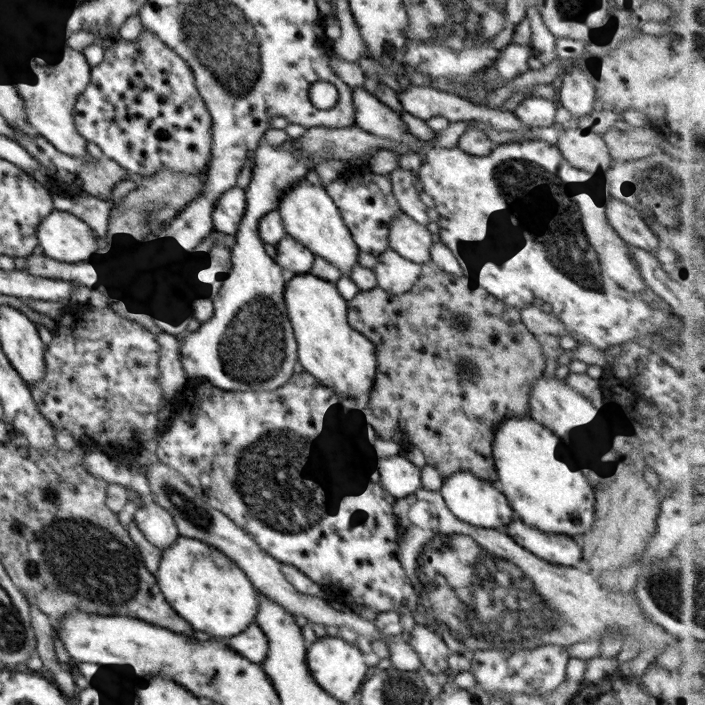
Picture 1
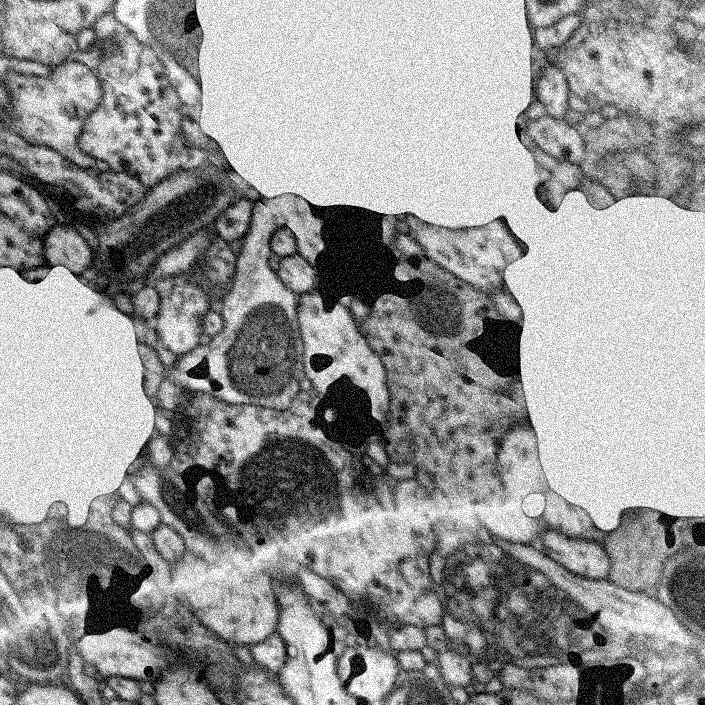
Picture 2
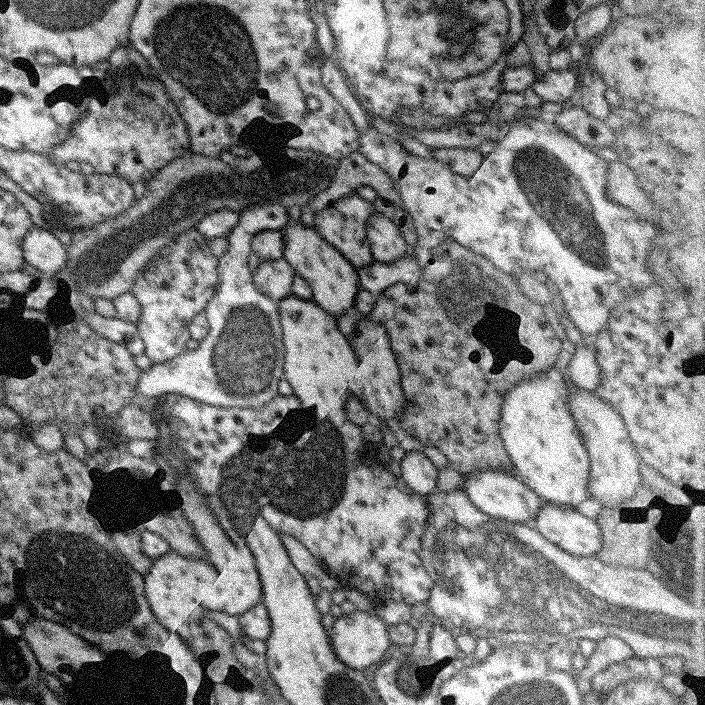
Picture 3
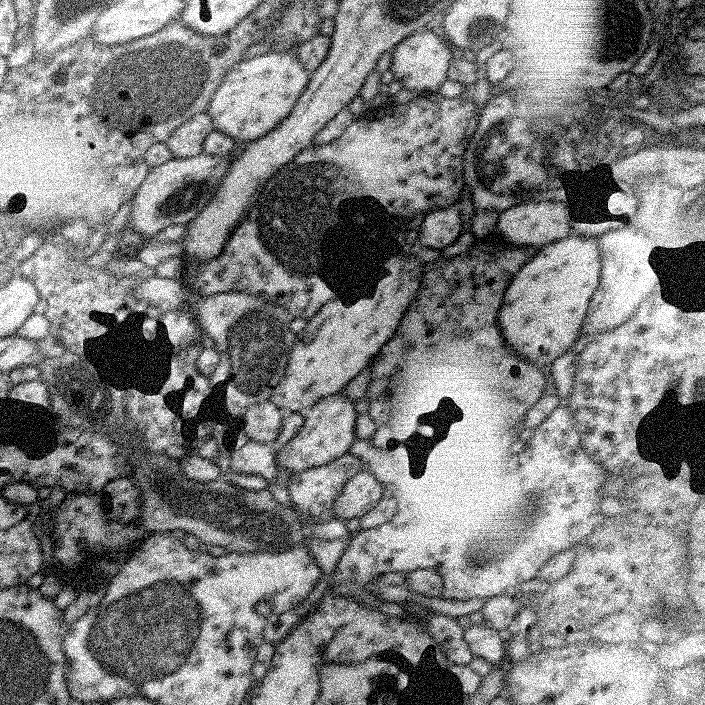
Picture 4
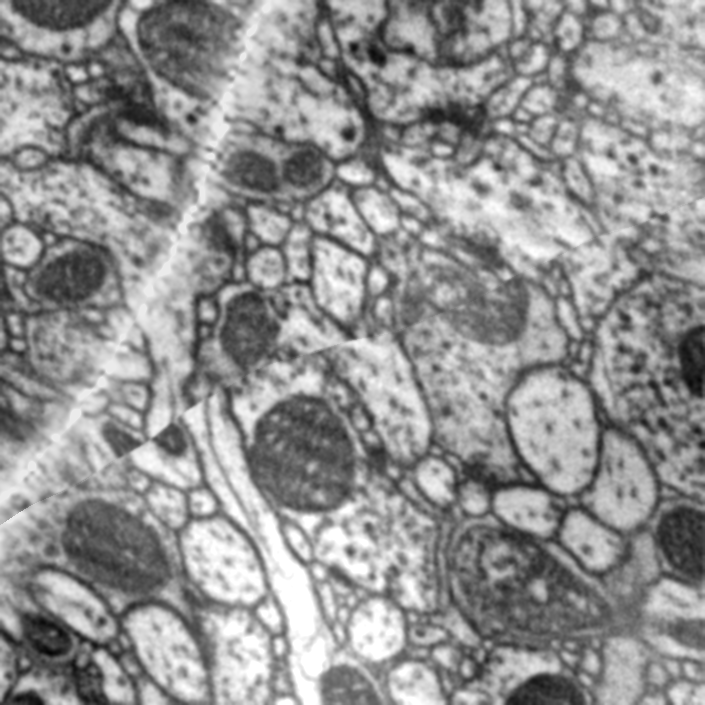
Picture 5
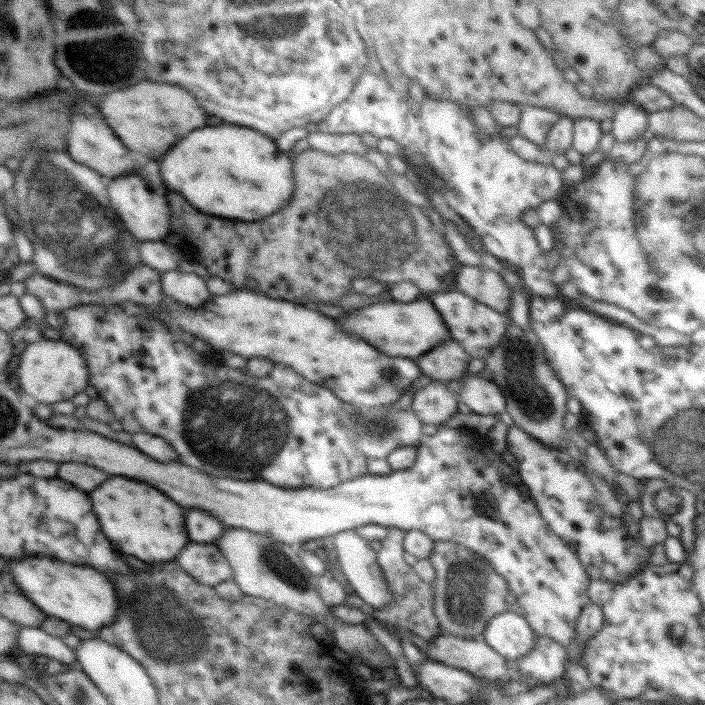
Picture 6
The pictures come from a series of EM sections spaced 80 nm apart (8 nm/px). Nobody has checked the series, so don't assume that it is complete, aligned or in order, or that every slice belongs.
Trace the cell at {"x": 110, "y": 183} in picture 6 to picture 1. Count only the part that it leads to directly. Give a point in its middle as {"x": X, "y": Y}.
{"x": 479, "y": 503}

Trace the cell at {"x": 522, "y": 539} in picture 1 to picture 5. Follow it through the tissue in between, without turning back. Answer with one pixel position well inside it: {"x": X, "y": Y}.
{"x": 599, "y": 548}

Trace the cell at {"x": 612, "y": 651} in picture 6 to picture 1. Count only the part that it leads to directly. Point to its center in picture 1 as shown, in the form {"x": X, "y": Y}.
{"x": 50, "y": 93}

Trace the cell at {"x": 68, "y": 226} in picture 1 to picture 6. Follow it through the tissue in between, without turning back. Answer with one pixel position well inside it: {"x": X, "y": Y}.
{"x": 508, "y": 634}

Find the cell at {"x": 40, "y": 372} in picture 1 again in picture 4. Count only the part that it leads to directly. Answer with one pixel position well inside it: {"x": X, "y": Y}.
{"x": 3, "y": 315}

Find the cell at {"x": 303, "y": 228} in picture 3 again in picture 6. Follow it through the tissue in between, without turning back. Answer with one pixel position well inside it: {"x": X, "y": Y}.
{"x": 403, "y": 328}

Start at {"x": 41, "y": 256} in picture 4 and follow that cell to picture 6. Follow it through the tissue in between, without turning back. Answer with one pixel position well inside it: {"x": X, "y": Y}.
{"x": 411, "y": 609}

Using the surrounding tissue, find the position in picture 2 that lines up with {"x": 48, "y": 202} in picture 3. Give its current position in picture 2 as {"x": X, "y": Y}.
{"x": 67, "y": 199}

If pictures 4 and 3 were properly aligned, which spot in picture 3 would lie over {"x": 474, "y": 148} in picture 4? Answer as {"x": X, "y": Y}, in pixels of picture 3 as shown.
{"x": 436, "y": 562}

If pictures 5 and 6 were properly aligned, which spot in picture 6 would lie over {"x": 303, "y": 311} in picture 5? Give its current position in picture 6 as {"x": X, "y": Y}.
{"x": 388, "y": 370}

